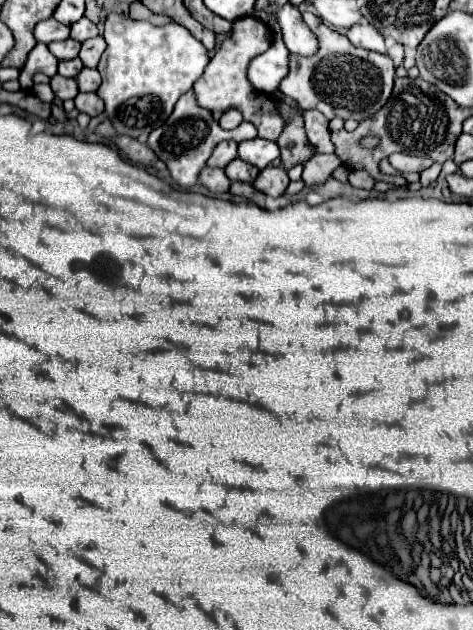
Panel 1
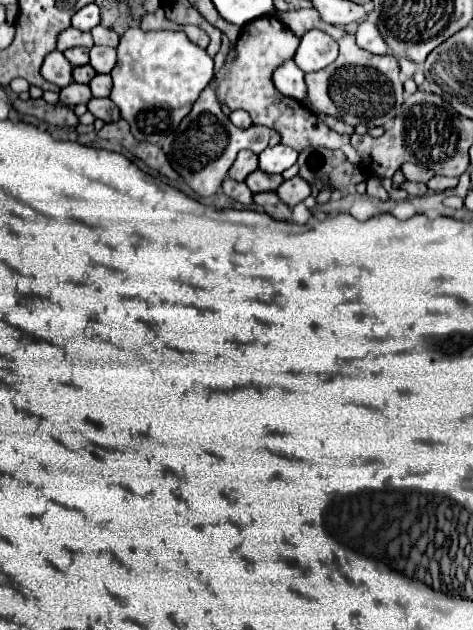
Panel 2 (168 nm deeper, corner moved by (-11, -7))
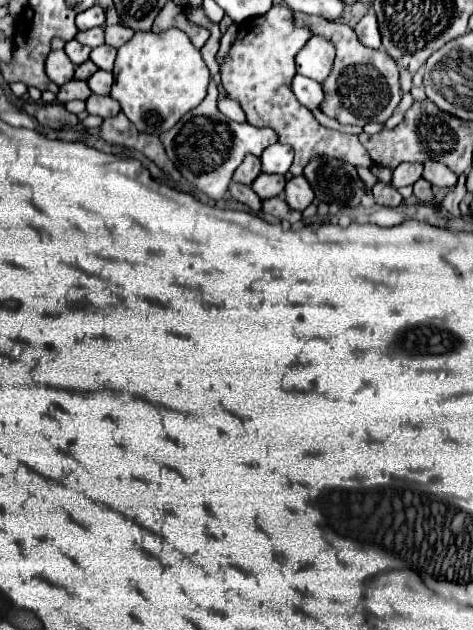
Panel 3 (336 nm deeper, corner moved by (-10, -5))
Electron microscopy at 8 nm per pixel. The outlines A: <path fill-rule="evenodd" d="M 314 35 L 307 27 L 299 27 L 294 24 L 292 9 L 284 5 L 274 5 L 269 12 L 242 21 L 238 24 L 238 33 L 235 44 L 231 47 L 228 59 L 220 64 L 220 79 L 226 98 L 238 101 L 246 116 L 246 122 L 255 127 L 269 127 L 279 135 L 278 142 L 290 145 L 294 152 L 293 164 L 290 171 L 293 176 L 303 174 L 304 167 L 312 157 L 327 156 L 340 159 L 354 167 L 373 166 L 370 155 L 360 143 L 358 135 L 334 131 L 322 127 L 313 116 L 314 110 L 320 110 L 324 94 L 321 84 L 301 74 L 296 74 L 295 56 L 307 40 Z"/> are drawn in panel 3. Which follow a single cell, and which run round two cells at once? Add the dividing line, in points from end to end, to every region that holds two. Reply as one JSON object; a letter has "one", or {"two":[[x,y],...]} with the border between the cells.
{"A":{"two":[[295,73],[292,76],[289,88],[294,97],[312,112]]}}

